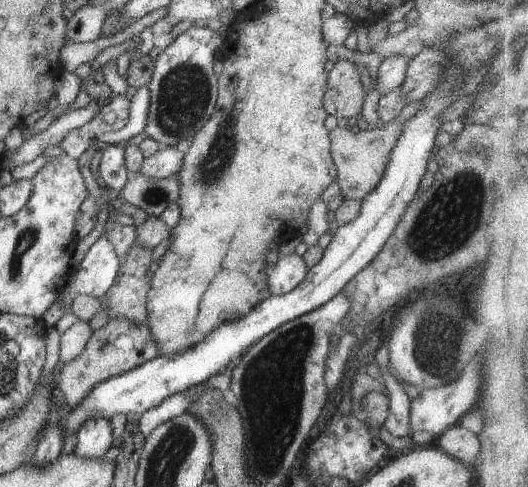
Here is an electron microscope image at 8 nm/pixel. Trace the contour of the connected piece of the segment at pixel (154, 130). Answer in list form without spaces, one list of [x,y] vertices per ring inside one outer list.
[[[192,25],[157,56],[153,77],[147,85],[151,92],[151,107],[145,130],[161,144],[161,148],[177,146],[181,153],[186,153],[201,123],[208,122],[212,116],[219,95],[219,80],[212,71],[213,56],[224,41],[223,32]]]

